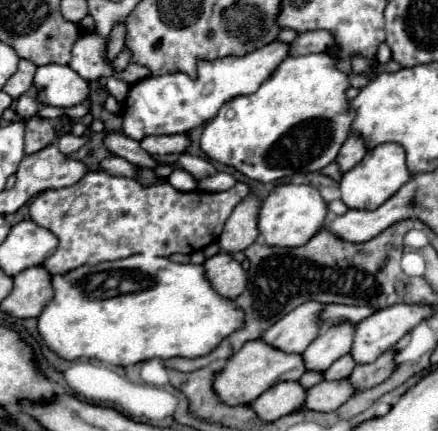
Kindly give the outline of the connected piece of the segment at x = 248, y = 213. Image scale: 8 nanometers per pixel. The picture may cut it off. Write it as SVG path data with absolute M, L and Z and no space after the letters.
M250 195L242 203L238 203L236 211L232 211L232 215L228 217L224 231L218 239L220 249L232 255L250 247L258 237L256 219L258 219L258 197Z

